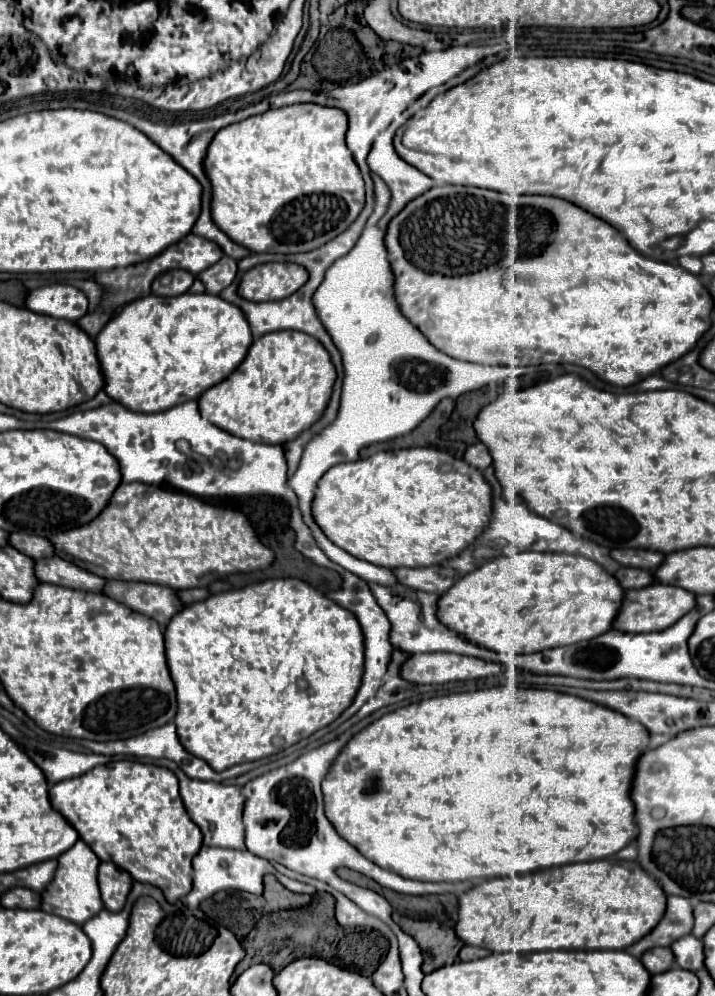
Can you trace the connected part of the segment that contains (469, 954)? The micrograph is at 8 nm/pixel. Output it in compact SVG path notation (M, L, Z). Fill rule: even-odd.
M464 946L462 952L460 952L460 958L462 960L476 960L476 958L482 958L482 956L488 956L490 952L486 948L472 948L472 946Z

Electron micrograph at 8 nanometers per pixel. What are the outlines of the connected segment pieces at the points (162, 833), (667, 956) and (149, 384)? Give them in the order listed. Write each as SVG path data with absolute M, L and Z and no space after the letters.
M118 760L104 766L96 766L94 770L74 778L62 780L50 788L50 800L56 810L78 830L80 838L94 850L94 854L106 862L114 862L122 870L126 870L136 882L158 886L170 904L178 902L192 890L192 858L198 854L202 846L202 832L190 820L180 792L178 778L172 770L142 764L134 760Z
M654 948L642 954L642 964L650 974L662 974L674 966L674 954L670 948Z
M148 294L124 306L124 310L112 318L96 336L98 360L104 370L106 392L116 402L134 412L162 412L188 400L200 398L208 388L226 380L246 358L254 342L250 324L244 312L222 300L216 294L180 294L174 298L162 298Z

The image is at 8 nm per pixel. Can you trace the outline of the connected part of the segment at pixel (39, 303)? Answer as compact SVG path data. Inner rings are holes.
M52 284L32 290L26 298L26 308L54 318L80 320L88 312L88 298L74 286Z

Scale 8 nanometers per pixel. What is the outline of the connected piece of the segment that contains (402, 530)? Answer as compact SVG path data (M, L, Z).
M406 448L378 452L366 460L330 468L318 482L312 510L324 534L356 558L392 570L398 566L436 566L464 552L488 528L492 518L492 488L480 470L446 450Z

